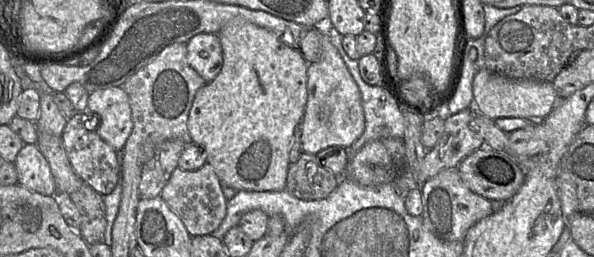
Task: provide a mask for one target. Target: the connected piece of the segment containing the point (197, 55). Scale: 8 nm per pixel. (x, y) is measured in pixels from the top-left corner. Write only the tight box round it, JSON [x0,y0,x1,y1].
[187,33,223,81]

